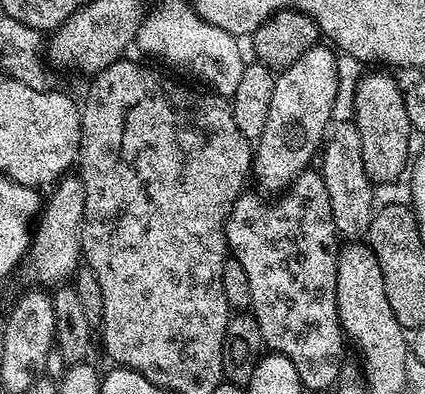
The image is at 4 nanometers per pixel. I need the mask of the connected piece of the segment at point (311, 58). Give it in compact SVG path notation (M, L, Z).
M323 47L305 50L305 54L301 54L301 58L293 62L293 66L282 69L275 77L273 102L269 102L269 122L265 122L265 130L253 148L253 180L264 188L264 193L275 194L286 189L310 165L311 159L324 143L325 133L332 123L331 111L334 110L335 99L339 96L339 64L335 61L336 53L330 47Z

